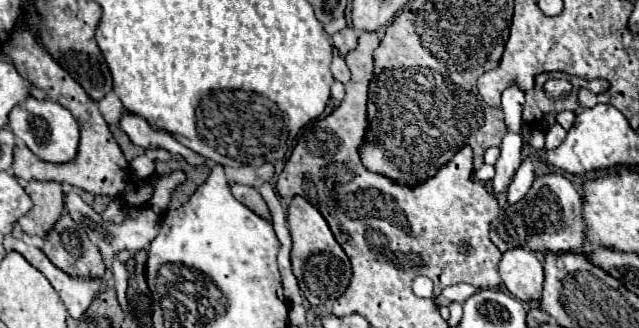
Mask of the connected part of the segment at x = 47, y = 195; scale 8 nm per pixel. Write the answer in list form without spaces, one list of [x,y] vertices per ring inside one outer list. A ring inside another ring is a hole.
[[[29,181],[25,193],[31,197],[33,207],[27,215],[19,217],[19,225],[29,235],[45,237],[47,231],[63,213],[63,193],[57,181]]]

